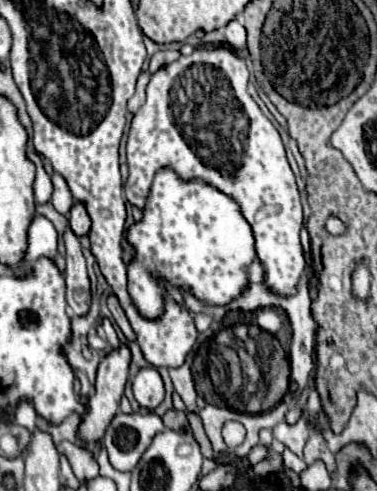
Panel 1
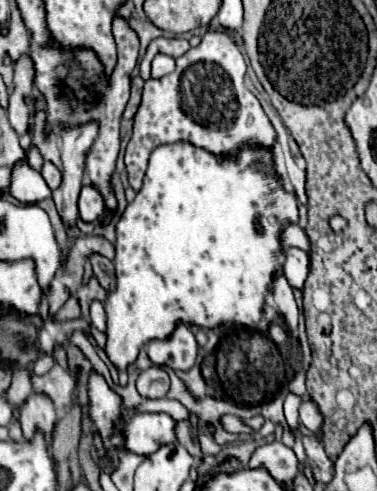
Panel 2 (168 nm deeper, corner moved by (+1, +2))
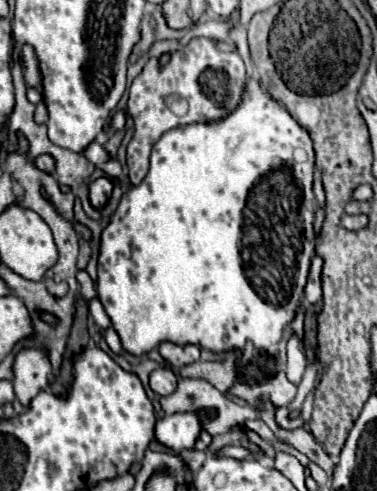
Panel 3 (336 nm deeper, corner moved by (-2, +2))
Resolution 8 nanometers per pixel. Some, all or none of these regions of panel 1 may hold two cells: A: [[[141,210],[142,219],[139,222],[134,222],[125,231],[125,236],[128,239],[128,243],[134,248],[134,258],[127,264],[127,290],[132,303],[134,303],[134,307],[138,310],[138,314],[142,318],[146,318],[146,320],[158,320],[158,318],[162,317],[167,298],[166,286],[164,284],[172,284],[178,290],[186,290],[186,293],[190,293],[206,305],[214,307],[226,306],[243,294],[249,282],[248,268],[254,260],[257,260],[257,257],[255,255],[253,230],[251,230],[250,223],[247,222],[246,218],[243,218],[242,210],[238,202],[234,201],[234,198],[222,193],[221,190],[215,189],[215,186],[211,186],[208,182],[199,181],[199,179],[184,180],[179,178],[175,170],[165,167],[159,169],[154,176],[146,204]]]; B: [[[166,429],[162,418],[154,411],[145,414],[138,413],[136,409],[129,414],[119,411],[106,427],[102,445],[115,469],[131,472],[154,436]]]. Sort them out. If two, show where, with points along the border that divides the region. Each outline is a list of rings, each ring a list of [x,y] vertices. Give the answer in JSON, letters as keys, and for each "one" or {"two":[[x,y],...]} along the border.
{"A":"one","B":"one"}

